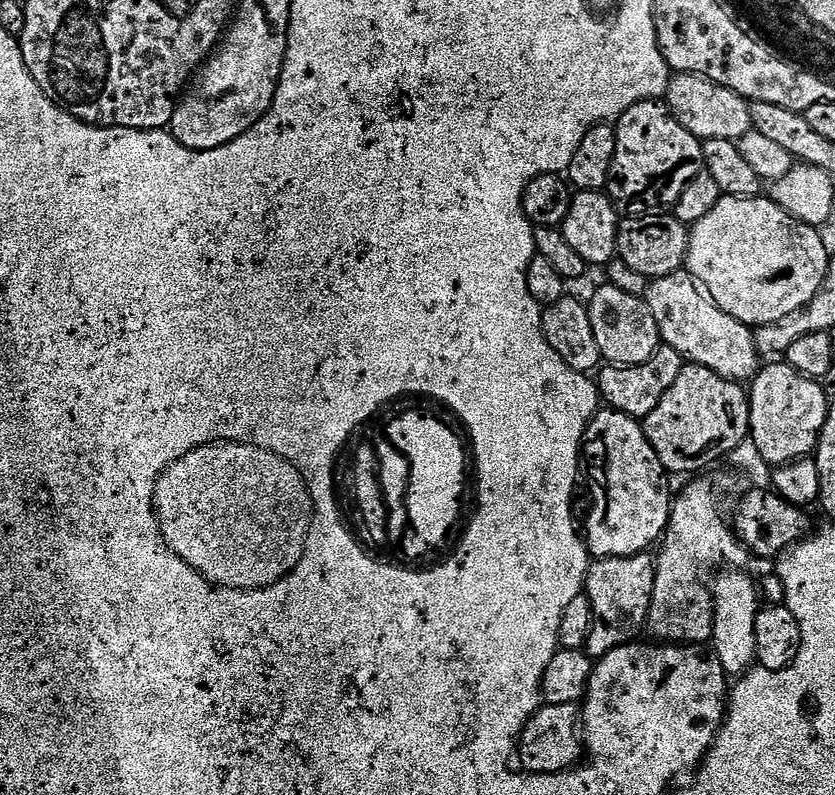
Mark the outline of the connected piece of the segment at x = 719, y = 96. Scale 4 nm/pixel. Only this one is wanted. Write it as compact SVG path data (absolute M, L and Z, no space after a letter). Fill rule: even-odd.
M697 74L673 75L665 87L664 98L669 113L696 139L726 139L736 142L752 128L751 109L745 99Z

